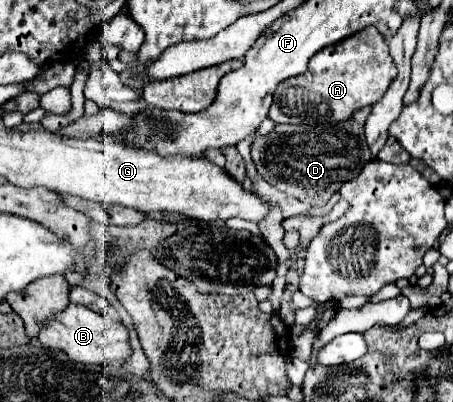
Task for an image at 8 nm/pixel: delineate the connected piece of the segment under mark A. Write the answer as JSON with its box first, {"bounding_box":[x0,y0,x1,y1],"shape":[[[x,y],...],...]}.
{"bounding_box":[269,28,397,124],"shape":[[[365,28],[365,30],[357,32],[355,36],[349,36],[341,42],[331,44],[331,46],[323,48],[321,52],[317,52],[317,56],[313,56],[313,60],[309,62],[309,68],[305,74],[295,76],[293,80],[281,82],[273,94],[269,118],[275,124],[281,124],[281,122],[283,124],[319,124],[319,122],[349,120],[355,110],[381,100],[381,96],[385,96],[385,92],[387,92],[389,84],[395,80],[395,76],[397,76],[397,68],[389,56],[389,46],[387,46],[385,38],[381,36],[381,32],[377,32],[377,28]]]}

